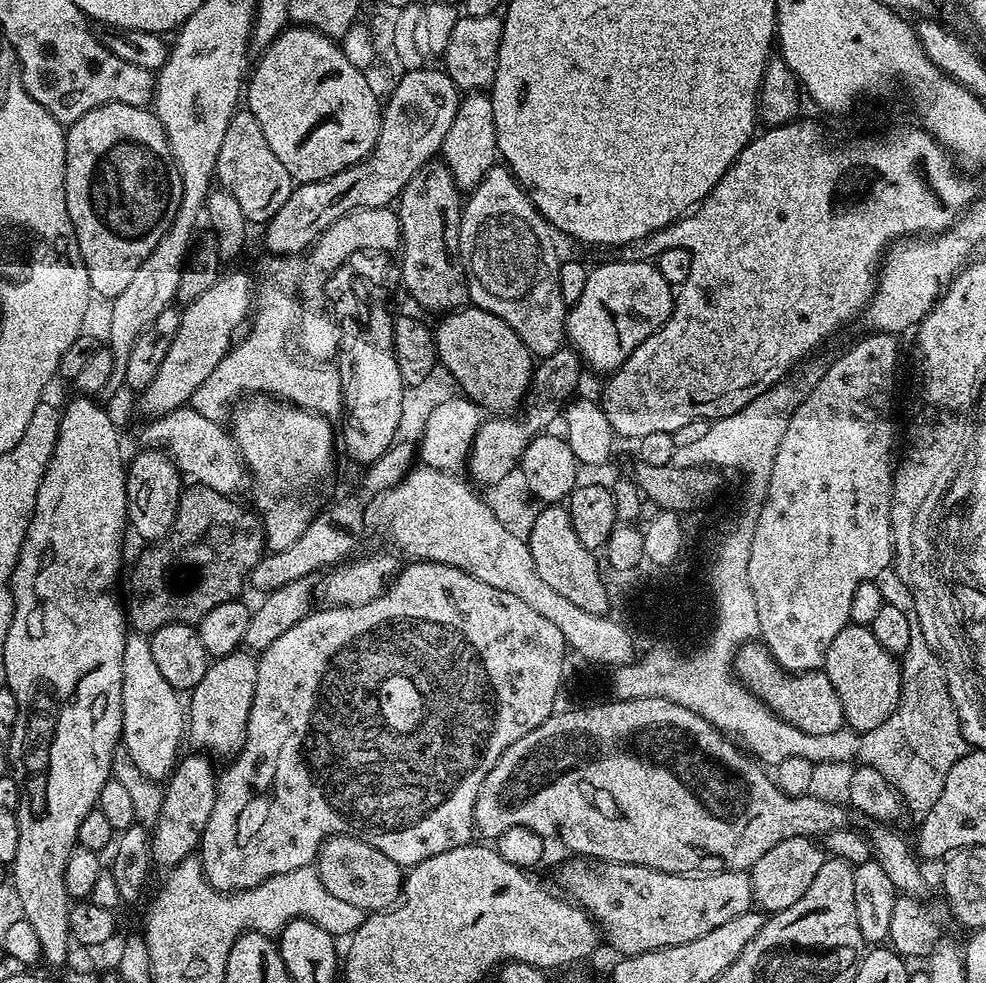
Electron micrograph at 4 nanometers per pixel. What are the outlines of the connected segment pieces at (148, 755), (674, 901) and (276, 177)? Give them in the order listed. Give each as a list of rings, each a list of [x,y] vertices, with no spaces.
[[[134,630],[128,633],[123,646],[121,741],[136,769],[148,779],[158,782],[170,776],[175,768],[178,748],[186,732],[186,712],[177,689],[159,673],[149,642],[150,638],[145,633]]]
[[[568,858],[560,868],[563,891],[596,921],[603,939],[621,957],[678,946],[718,930],[753,907],[751,878],[742,872],[663,872],[637,864]]]
[[[247,110],[235,112],[230,118],[230,126],[226,126],[216,159],[215,179],[223,191],[234,194],[242,214],[257,226],[267,224],[274,214],[278,214],[278,209],[286,203],[286,198],[290,198],[294,187],[292,175],[282,162],[278,162],[274,150],[270,150],[270,142],[266,142],[258,118]]]

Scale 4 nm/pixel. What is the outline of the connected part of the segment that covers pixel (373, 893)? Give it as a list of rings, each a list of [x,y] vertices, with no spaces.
[[[332,836],[320,846],[314,867],[322,886],[342,902],[363,908],[365,913],[383,912],[401,899],[405,869],[396,864],[382,850],[374,850],[366,842],[353,836]]]

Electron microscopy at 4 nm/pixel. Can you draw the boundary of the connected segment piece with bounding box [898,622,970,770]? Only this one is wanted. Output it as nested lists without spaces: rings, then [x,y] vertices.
[[[913,622],[910,626],[910,646],[906,646],[900,661],[900,707],[898,715],[906,740],[913,747],[915,754],[920,754],[926,762],[948,769],[970,751],[970,745],[962,734],[958,712],[950,698],[946,686],[945,670],[936,652],[926,646],[920,627]]]

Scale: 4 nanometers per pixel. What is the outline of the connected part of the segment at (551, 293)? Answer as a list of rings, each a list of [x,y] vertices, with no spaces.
[[[507,167],[491,168],[476,189],[467,193],[459,229],[469,301],[502,318],[533,357],[543,358],[565,347],[569,305],[558,290],[562,256],[556,253],[557,237]]]

